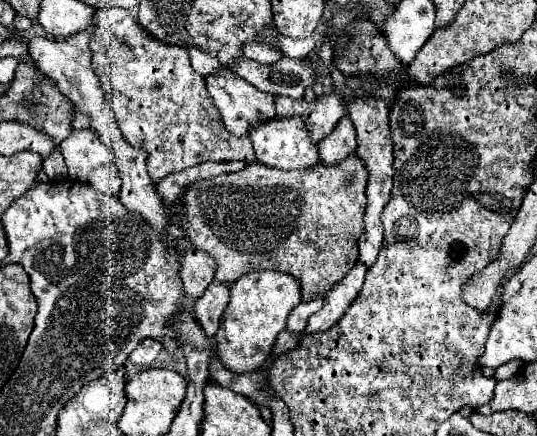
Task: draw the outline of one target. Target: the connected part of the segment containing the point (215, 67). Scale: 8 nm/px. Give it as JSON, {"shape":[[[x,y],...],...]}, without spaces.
{"shape":[[[179,43],[191,57],[191,67],[197,75],[201,77],[209,77],[213,75],[215,71],[221,71],[223,65],[219,63],[219,59],[213,59],[213,55],[207,55],[205,51],[201,51],[199,47],[193,47],[193,45],[187,45],[187,43]]]}

